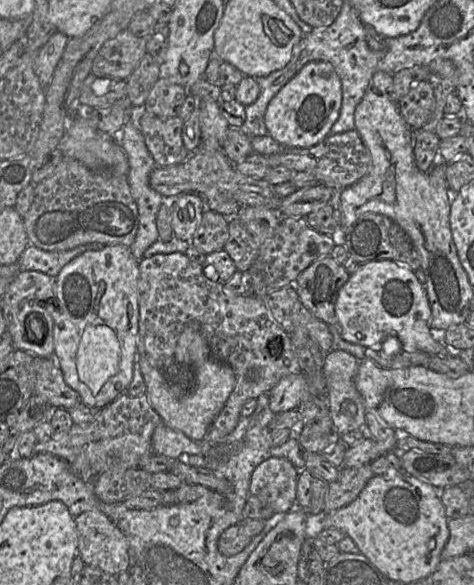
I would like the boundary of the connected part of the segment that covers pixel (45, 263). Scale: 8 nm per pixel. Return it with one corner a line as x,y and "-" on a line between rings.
88,243
65,251
47,251
29,244
21,254
17,264
21,271
40,271
56,277
60,270
73,258
89,250
100,250
102,243

